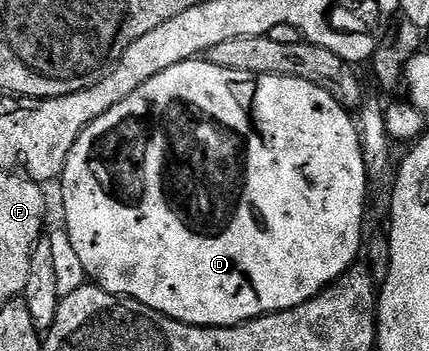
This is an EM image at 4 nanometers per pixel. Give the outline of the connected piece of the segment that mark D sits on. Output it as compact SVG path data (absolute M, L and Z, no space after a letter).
M206 59L195 61L183 61L150 79L134 95L122 99L118 107L112 107L106 111L106 115L99 117L94 123L90 123L82 131L82 135L74 143L74 147L68 156L68 162L64 165L62 182L64 181L64 221L70 243L74 243L74 251L78 251L78 259L82 259L82 267L85 274L101 289L107 293L113 293L116 297L126 297L130 301L137 301L162 315L166 315L175 321L181 321L187 325L206 325L209 327L223 327L226 325L242 325L245 321L252 321L255 317L264 317L268 313L281 313L287 309L298 307L306 303L311 297L317 297L325 289L336 284L349 269L357 264L356 256L360 253L360 240L364 237L364 208L368 205L368 181L370 174L364 162L364 152L360 146L360 131L353 114L343 109L338 102L322 87L314 83L306 83L306 79L294 79L293 77L275 77L274 75L246 75L242 71L226 71L226 67L214 67Z

